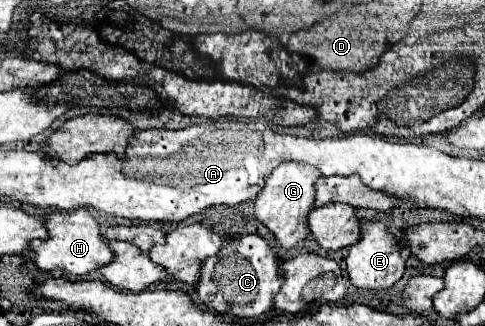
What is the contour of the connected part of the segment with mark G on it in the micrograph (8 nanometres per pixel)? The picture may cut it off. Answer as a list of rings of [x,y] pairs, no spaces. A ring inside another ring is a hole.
[[[292,161],[282,163],[268,177],[262,193],[254,201],[256,219],[272,231],[272,235],[276,237],[276,241],[284,249],[296,247],[310,233],[306,229],[306,213],[314,207],[314,183],[316,183],[318,177],[320,177],[320,173],[314,167],[298,165],[298,163],[292,163]]]

